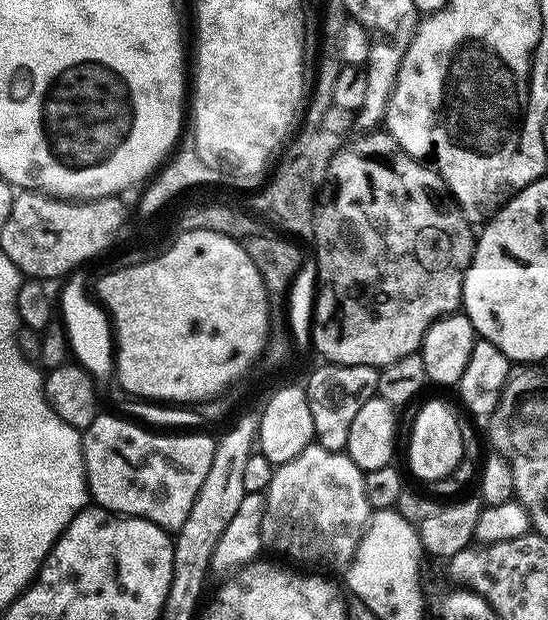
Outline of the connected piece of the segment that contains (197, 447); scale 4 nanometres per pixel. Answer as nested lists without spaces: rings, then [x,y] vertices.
[[[100,414],[92,426],[82,432],[82,453],[90,500],[105,512],[113,512],[116,516],[135,516],[160,526],[165,532],[176,534],[180,526],[184,526],[192,510],[192,502],[196,502],[196,494],[200,494],[200,486],[204,486],[204,477],[212,467],[215,437],[205,436],[202,430],[186,430],[181,433],[183,436],[165,436],[165,431],[151,430],[133,419],[123,419]]]

